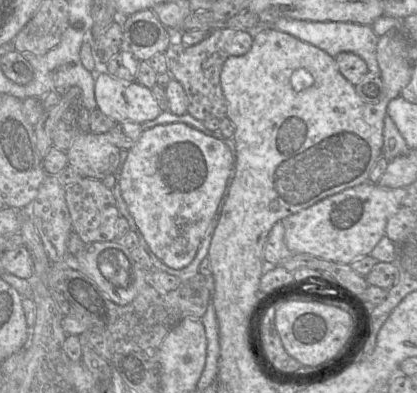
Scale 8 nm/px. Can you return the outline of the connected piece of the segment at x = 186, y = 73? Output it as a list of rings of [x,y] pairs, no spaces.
[[[221,28],[211,31],[200,43],[187,46],[180,43],[181,34],[173,32],[172,43],[164,52],[168,60],[168,73],[178,81],[188,99],[187,113],[195,119],[222,119],[227,117],[227,102],[223,94],[220,75],[225,61],[232,56],[246,54],[253,43],[250,30]]]

